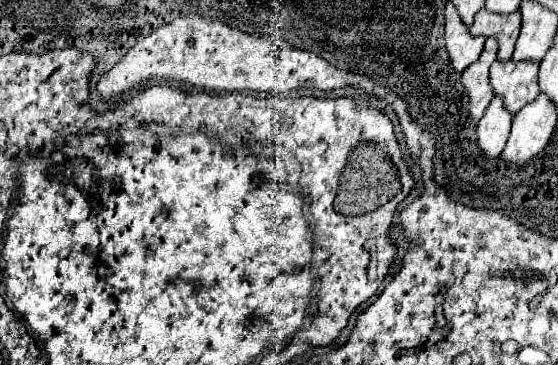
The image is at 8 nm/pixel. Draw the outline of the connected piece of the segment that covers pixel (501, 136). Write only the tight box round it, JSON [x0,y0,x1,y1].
[478,95,512,157]

